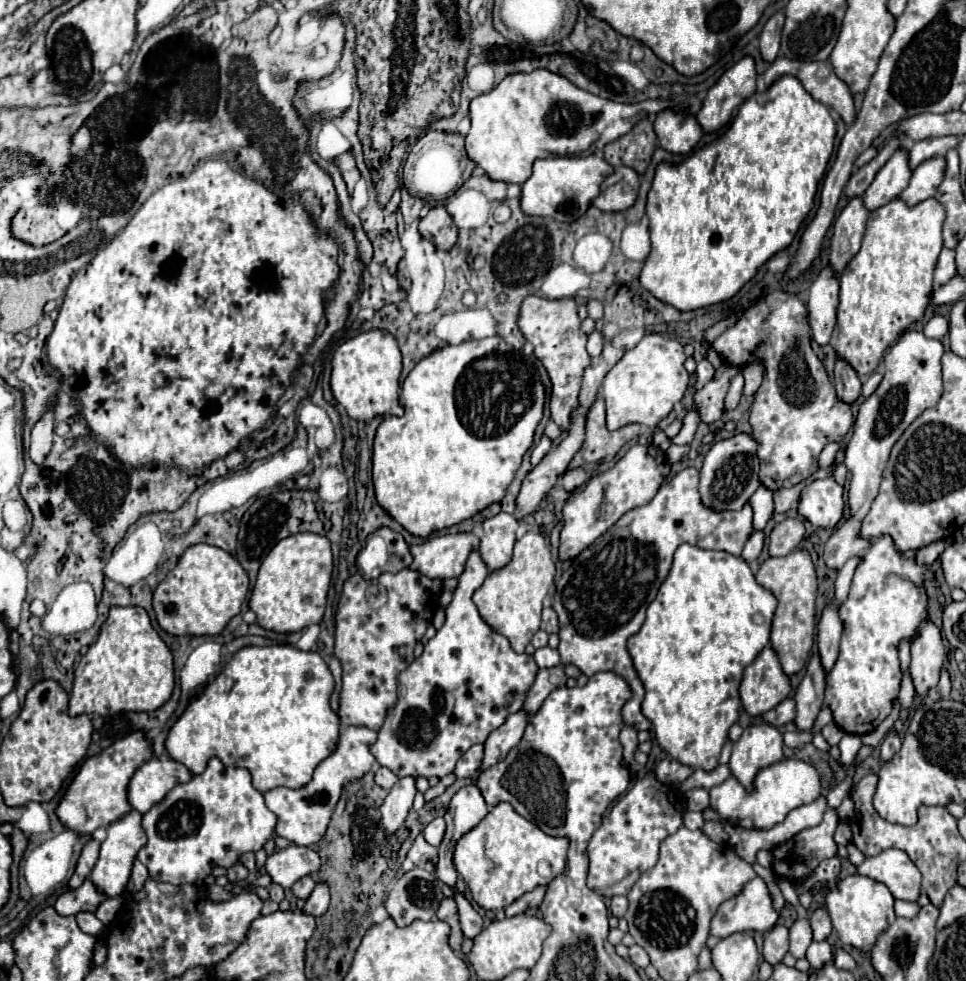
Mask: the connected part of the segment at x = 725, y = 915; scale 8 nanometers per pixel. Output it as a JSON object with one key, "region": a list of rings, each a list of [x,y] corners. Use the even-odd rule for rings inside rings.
{"region":[[[762,878],[750,880],[742,894],[726,900],[710,924],[710,934],[726,938],[734,932],[746,930],[770,930],[778,920],[778,912],[772,908],[766,884]]]}

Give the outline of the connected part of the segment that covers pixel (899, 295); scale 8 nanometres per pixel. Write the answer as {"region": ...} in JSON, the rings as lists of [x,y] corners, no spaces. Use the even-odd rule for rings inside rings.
{"region":[[[900,198],[874,210],[868,218],[860,252],[850,260],[840,278],[840,306],[838,306],[838,336],[834,340],[836,356],[848,362],[856,374],[870,376],[876,372],[886,348],[894,344],[902,332],[924,318],[932,294],[932,272],[942,250],[942,222],[946,212],[942,204],[928,198],[916,206],[906,206]]]}

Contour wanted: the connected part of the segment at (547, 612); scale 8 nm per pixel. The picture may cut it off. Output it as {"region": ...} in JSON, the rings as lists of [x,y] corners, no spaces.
{"region":[[[544,606],[542,610],[542,630],[546,630],[548,634],[556,634],[558,632],[558,616],[552,610],[552,606]]]}

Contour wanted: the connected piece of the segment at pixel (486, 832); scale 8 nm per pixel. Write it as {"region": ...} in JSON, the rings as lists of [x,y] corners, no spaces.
{"region":[[[500,802],[488,812],[488,816],[476,828],[472,828],[468,834],[464,834],[458,840],[456,852],[454,852],[454,864],[456,864],[458,874],[468,884],[472,900],[478,906],[482,906],[484,910],[502,910],[510,906],[522,894],[532,892],[536,886],[548,885],[556,876],[563,874],[567,853],[568,840],[566,838],[552,838],[544,834],[538,826],[522,818],[508,802]]]}

